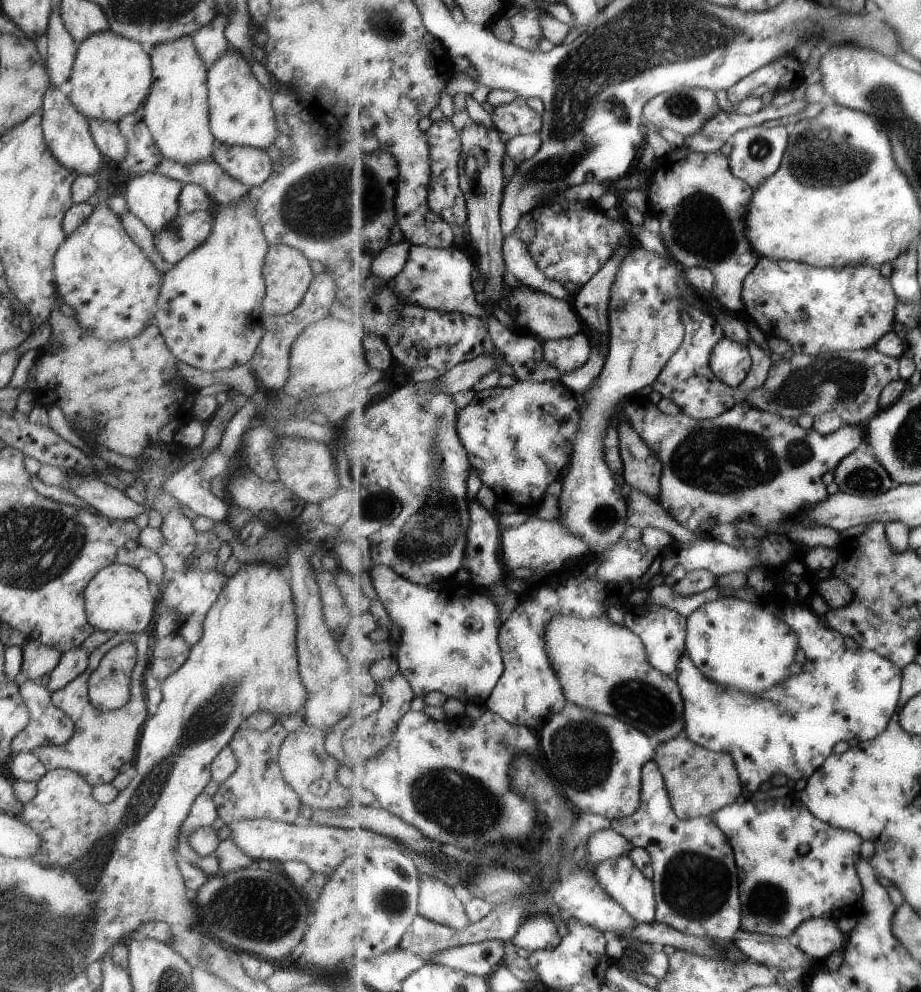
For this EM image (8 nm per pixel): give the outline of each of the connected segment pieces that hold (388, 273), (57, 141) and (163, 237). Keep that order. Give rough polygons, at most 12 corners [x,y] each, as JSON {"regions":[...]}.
{"regions":[[[392,242],[377,256],[374,274],[393,283],[404,272],[413,245]],[[48,84],[42,130],[64,168],[98,175],[108,163],[66,90]],[[180,210],[154,246],[178,264],[212,232],[212,213]]]}

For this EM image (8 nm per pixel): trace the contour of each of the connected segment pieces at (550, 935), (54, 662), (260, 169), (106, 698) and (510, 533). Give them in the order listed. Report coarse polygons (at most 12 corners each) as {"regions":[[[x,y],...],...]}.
{"regions":[[[529,915],[513,940],[533,953],[560,946],[556,922]],[[27,638],[23,679],[40,680],[58,666],[61,653]],[[217,142],[212,158],[254,187],[270,176],[266,151]],[[121,642],[88,679],[98,710],[126,705],[137,648]],[[532,516],[502,535],[503,562],[558,572],[590,544]]]}

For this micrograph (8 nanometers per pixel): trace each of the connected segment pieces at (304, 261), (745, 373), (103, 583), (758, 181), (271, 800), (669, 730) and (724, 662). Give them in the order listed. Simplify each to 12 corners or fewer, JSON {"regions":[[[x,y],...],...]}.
{"regions":[[[270,244],[263,316],[292,312],[314,278],[296,248]],[[728,336],[714,349],[718,378],[737,390],[753,371],[751,348]],[[105,566],[84,589],[88,622],[148,630],[156,603],[132,566]],[[791,125],[733,137],[734,174],[758,190],[780,170]],[[239,727],[238,768],[213,796],[226,823],[294,824],[303,806],[279,752],[287,730]],[[558,616],[550,658],[570,703],[657,744],[686,731],[675,676],[632,628]],[[764,600],[688,617],[686,652],[748,694],[782,684],[800,636]]]}

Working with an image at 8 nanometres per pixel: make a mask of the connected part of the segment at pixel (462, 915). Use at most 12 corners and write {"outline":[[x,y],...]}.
{"outline":[[422,875],[420,909],[456,930],[474,924],[456,890]]}

